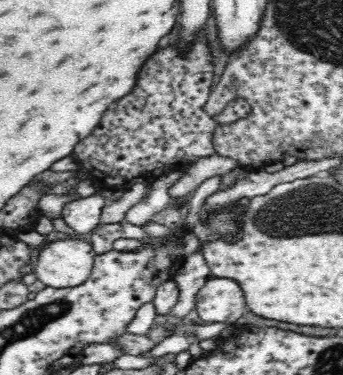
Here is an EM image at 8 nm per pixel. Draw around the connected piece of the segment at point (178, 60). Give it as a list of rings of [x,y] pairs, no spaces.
[[[202,30],[202,36],[196,36],[184,52],[178,44],[158,46],[138,70],[134,88],[114,108],[108,106],[98,128],[74,148],[72,158],[96,188],[128,190],[134,184],[152,186],[162,176],[186,170],[198,158],[216,154],[214,132],[218,132],[218,126],[236,124],[252,114],[250,102],[236,98],[226,104],[224,112],[208,116],[206,104],[214,90],[212,42]]]

